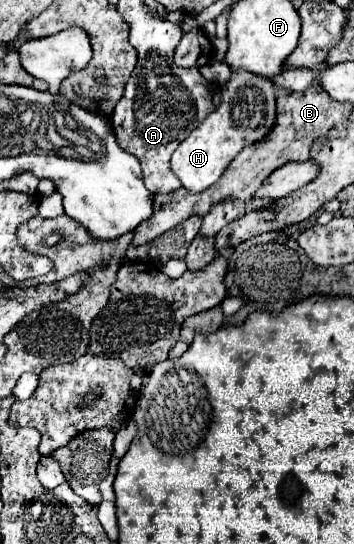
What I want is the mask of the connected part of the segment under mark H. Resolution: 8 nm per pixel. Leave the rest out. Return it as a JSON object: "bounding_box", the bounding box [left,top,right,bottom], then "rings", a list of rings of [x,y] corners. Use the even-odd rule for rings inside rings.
{"bounding_box":[171,69,275,193],"rings":[[[231,69],[231,79],[221,91],[221,105],[205,117],[205,121],[173,151],[171,171],[181,179],[191,193],[201,193],[211,187],[229,167],[233,157],[253,141],[259,141],[273,127],[275,117],[275,89],[273,83],[261,75],[245,69]]]}

